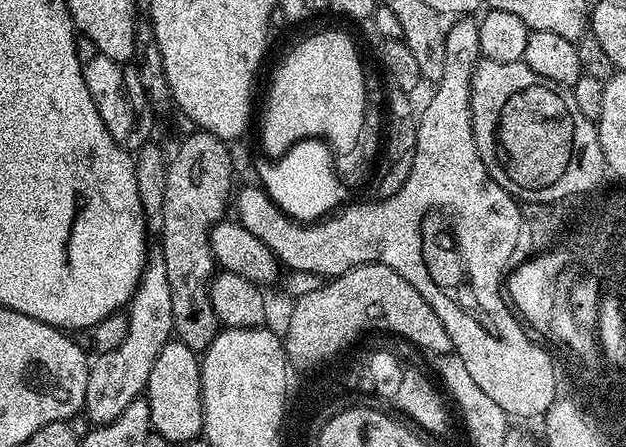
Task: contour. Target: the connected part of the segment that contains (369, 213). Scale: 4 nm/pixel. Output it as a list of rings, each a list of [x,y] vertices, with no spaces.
[[[459,18],[452,24],[455,25],[446,29],[445,74],[437,81],[439,89],[432,94],[423,113],[418,113],[413,166],[409,178],[405,178],[405,186],[401,186],[397,194],[376,199],[376,204],[344,207],[322,222],[300,222],[272,203],[262,187],[254,186],[234,193],[233,212],[235,208],[237,223],[259,238],[280,265],[292,272],[308,271],[330,278],[345,274],[358,264],[384,264],[397,270],[397,274],[433,306],[433,314],[441,318],[441,326],[445,326],[445,334],[449,334],[454,355],[465,362],[465,370],[469,370],[473,382],[477,382],[508,417],[538,418],[546,414],[557,399],[551,356],[527,337],[528,329],[501,291],[509,268],[507,263],[524,235],[525,216],[521,210],[519,213],[520,201],[489,174],[473,138],[471,74],[481,59],[479,25],[471,18]]]

